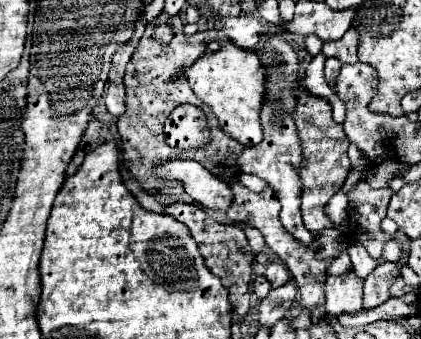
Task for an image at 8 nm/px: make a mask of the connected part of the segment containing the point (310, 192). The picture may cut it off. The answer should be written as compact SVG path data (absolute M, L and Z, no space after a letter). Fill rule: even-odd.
M304 87L296 91L296 109L292 113L295 121L302 149L304 149L304 161L302 161L302 181L304 181L304 193L302 193L302 217L306 229L310 233L318 235L322 229L332 227L332 221L326 217L324 207L328 199L344 185L348 173L350 173L350 159L348 159L348 141L342 131L342 125L332 119L332 107L326 99L310 95Z

